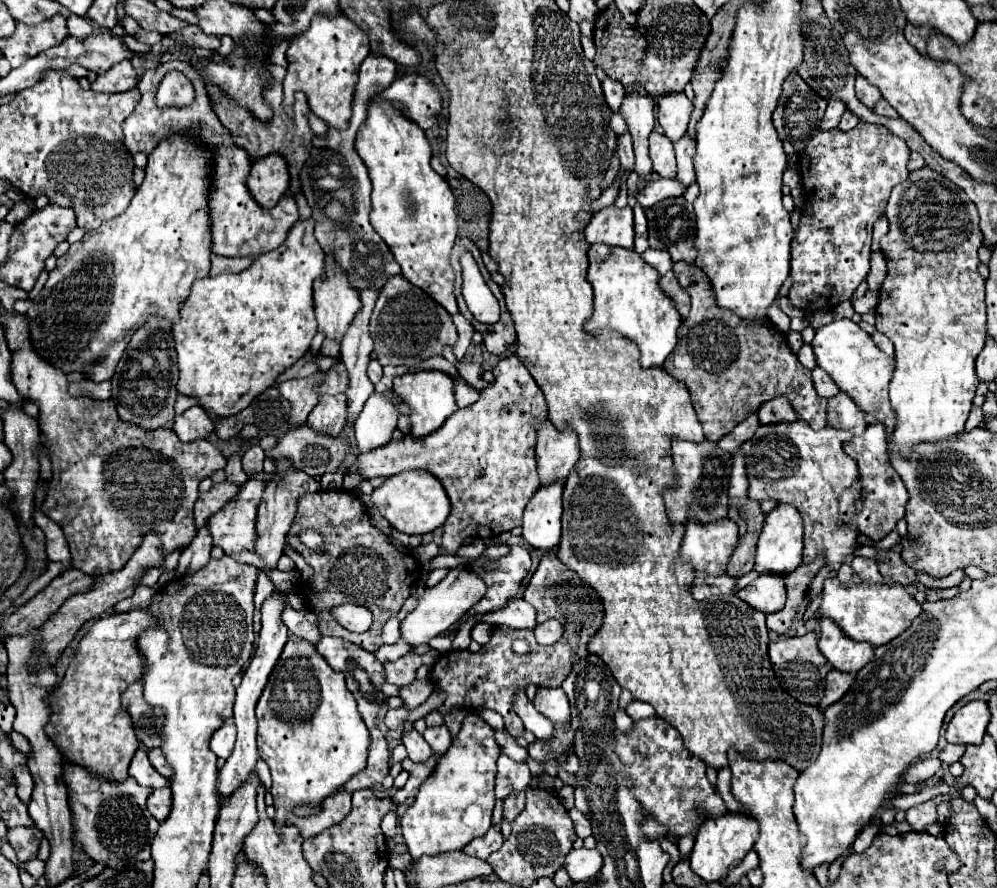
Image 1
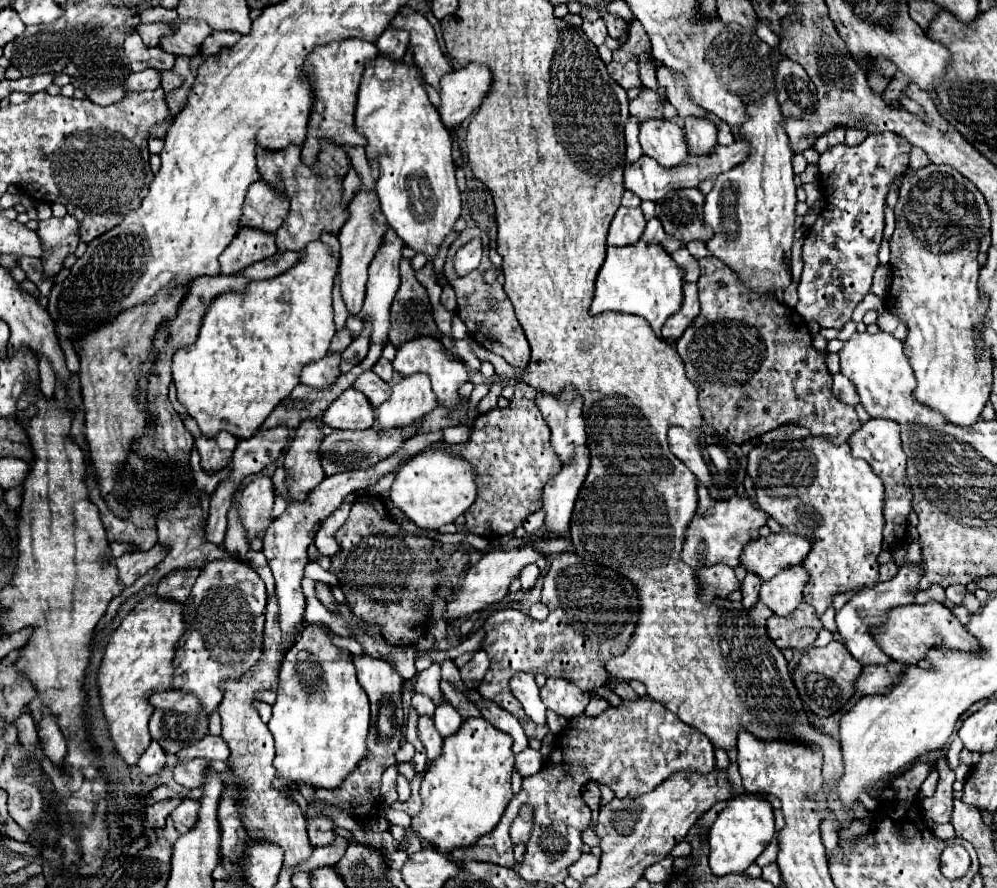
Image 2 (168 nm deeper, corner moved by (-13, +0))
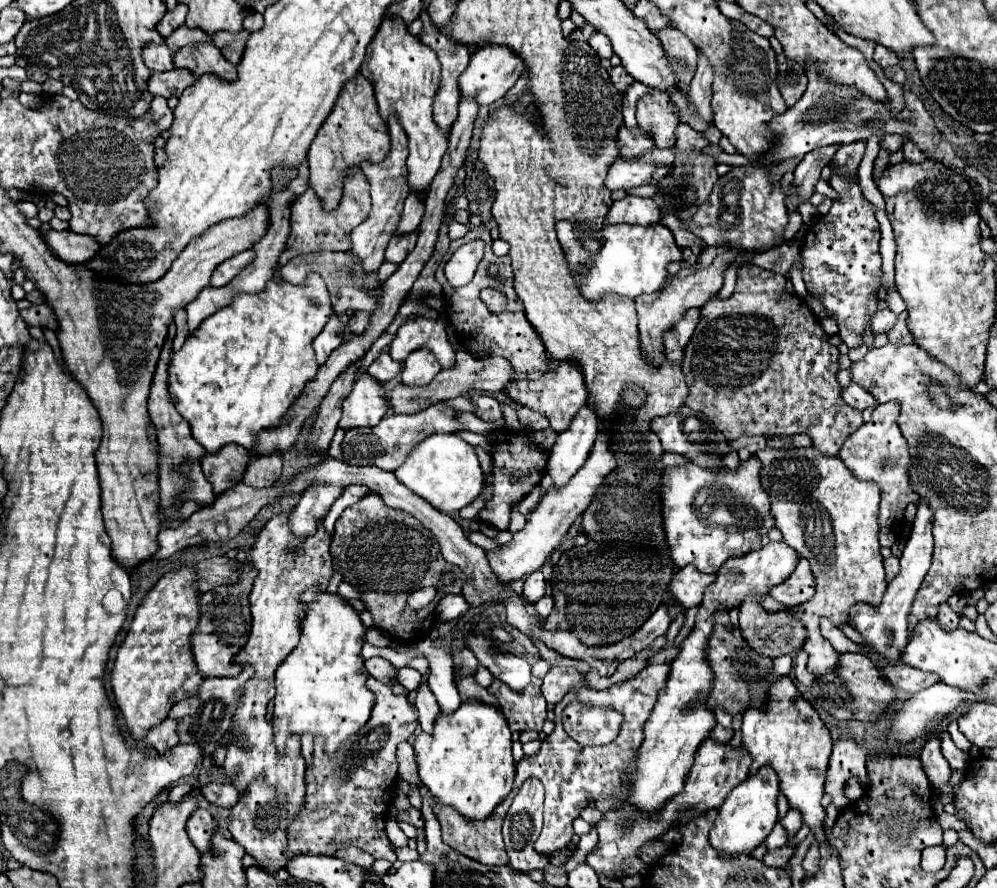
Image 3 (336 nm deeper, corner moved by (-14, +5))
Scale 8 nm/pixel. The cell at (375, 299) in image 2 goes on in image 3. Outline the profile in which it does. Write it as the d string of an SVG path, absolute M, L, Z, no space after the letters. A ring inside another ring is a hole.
M408 195L406 201L404 201L400 221L398 221L392 237L400 237L400 235L408 235L408 233L416 231L418 225L420 225L422 215L424 215L424 203L416 195Z

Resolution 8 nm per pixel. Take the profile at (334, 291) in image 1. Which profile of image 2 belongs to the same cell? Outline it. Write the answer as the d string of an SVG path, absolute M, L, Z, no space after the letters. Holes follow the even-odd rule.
M345 146L345 150L351 158L351 164L353 164L357 176L363 182L363 190L359 190L357 196L349 204L351 218L345 222L345 226L339 232L339 242L341 242L341 266L339 266L339 270L341 270L341 294L343 294L343 300L347 304L347 310L355 316L361 310L363 300L365 300L367 266L371 264L377 248L381 246L381 236L387 230L387 222L385 222L385 216L379 210L379 200L375 196L375 182L379 178L379 166L375 162L367 160L365 148Z

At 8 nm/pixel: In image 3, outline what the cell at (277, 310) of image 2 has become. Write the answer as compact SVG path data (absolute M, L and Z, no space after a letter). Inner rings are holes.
M310 271L304 285L270 279L258 295L240 293L232 305L218 309L186 339L182 349L172 355L168 369L170 393L176 397L178 413L190 423L194 439L214 453L226 443L252 447L260 429L270 429L280 423L292 401L302 393L306 381L314 379L318 363L312 341L332 317L332 305L322 277Z

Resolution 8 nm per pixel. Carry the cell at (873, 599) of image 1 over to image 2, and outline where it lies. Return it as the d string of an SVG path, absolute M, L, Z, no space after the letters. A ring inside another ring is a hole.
M937 602L925 604L925 606L919 606L919 604L901 606L897 610L891 610L883 628L875 628L873 636L877 644L885 650L885 654L889 654L895 662L913 664L921 668L927 668L927 652L931 648L959 650L967 654L977 654L981 650L981 644L977 642L977 638L973 638L965 630L965 626L951 614L949 608Z

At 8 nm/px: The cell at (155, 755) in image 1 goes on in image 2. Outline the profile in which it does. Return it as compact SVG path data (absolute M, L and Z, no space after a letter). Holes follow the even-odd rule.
M191 760L191 762L179 762L173 770L175 782L179 782L185 788L201 788L203 786L203 776L207 770L207 762L205 760Z

